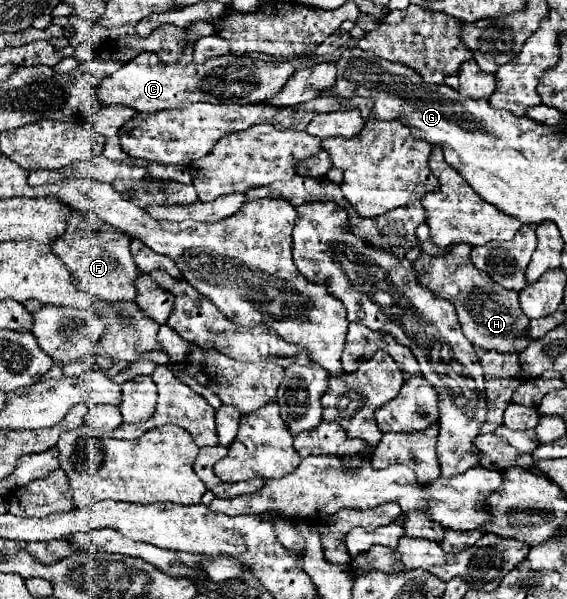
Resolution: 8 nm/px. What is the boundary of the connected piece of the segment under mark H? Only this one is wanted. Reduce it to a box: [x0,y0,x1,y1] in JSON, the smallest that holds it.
[413,244,531,354]

